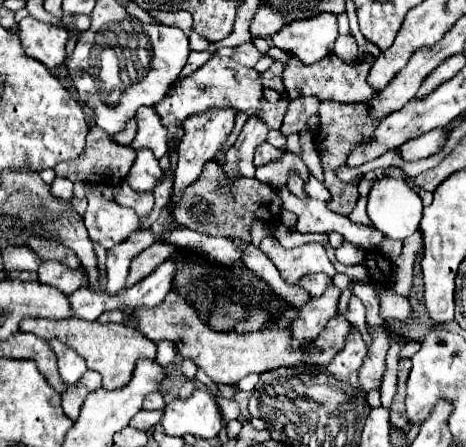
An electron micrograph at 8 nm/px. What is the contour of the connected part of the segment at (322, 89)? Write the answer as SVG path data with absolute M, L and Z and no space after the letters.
M287 53L287 57L289 61L285 63L285 69L283 69L283 83L285 83L285 91L289 99L301 97L301 95L315 95L319 97L319 101L329 99L337 103L369 103L373 97L379 95L379 91L369 87L367 83L367 75L371 69L367 61L345 63L335 53L329 53L325 59L313 65L305 65L293 53Z

